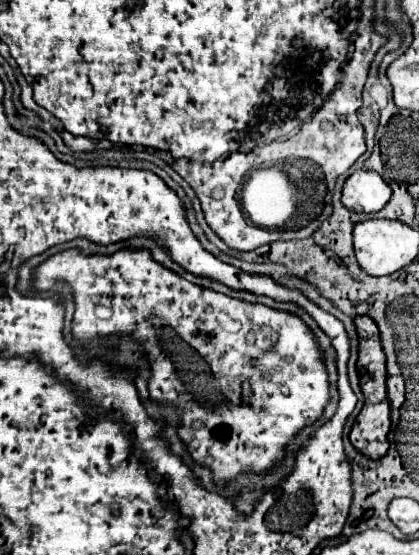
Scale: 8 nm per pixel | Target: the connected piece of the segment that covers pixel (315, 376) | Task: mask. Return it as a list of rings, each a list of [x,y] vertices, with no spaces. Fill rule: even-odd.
[[[79,248],[57,252],[33,270],[33,288],[37,292],[51,290],[57,282],[67,282],[73,290],[75,316],[71,332],[77,342],[91,344],[103,342],[105,336],[111,334],[131,334],[143,348],[151,364],[151,378],[147,384],[150,399],[181,410],[181,424],[177,428],[181,442],[187,446],[195,464],[211,470],[213,482],[221,488],[239,474],[265,476],[271,472],[285,460],[287,444],[299,430],[317,422],[329,404],[331,392],[323,350],[313,330],[291,312],[231,298],[187,282],[173,270],[155,262],[147,248],[123,248],[111,256],[83,254]],[[197,300],[201,300],[201,324],[197,324]],[[249,358],[257,358],[257,368],[251,370],[253,376],[247,380],[241,366],[247,366]],[[263,368],[273,368],[267,371],[267,380],[261,376]],[[279,384],[287,386],[287,394],[281,392]]]

